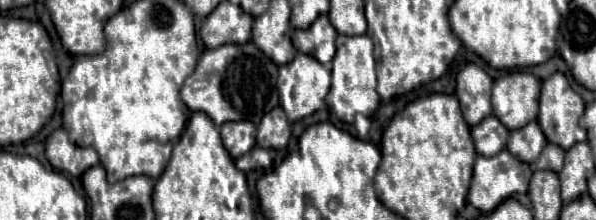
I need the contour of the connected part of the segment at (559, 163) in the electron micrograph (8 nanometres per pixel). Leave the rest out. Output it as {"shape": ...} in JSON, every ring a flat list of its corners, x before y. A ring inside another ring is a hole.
{"shape":[[547,143,539,155,539,159,535,161,535,167,537,169,551,169,555,173,561,171,563,167,563,157,565,157,565,151,559,147,559,145,553,145,553,143]]}

